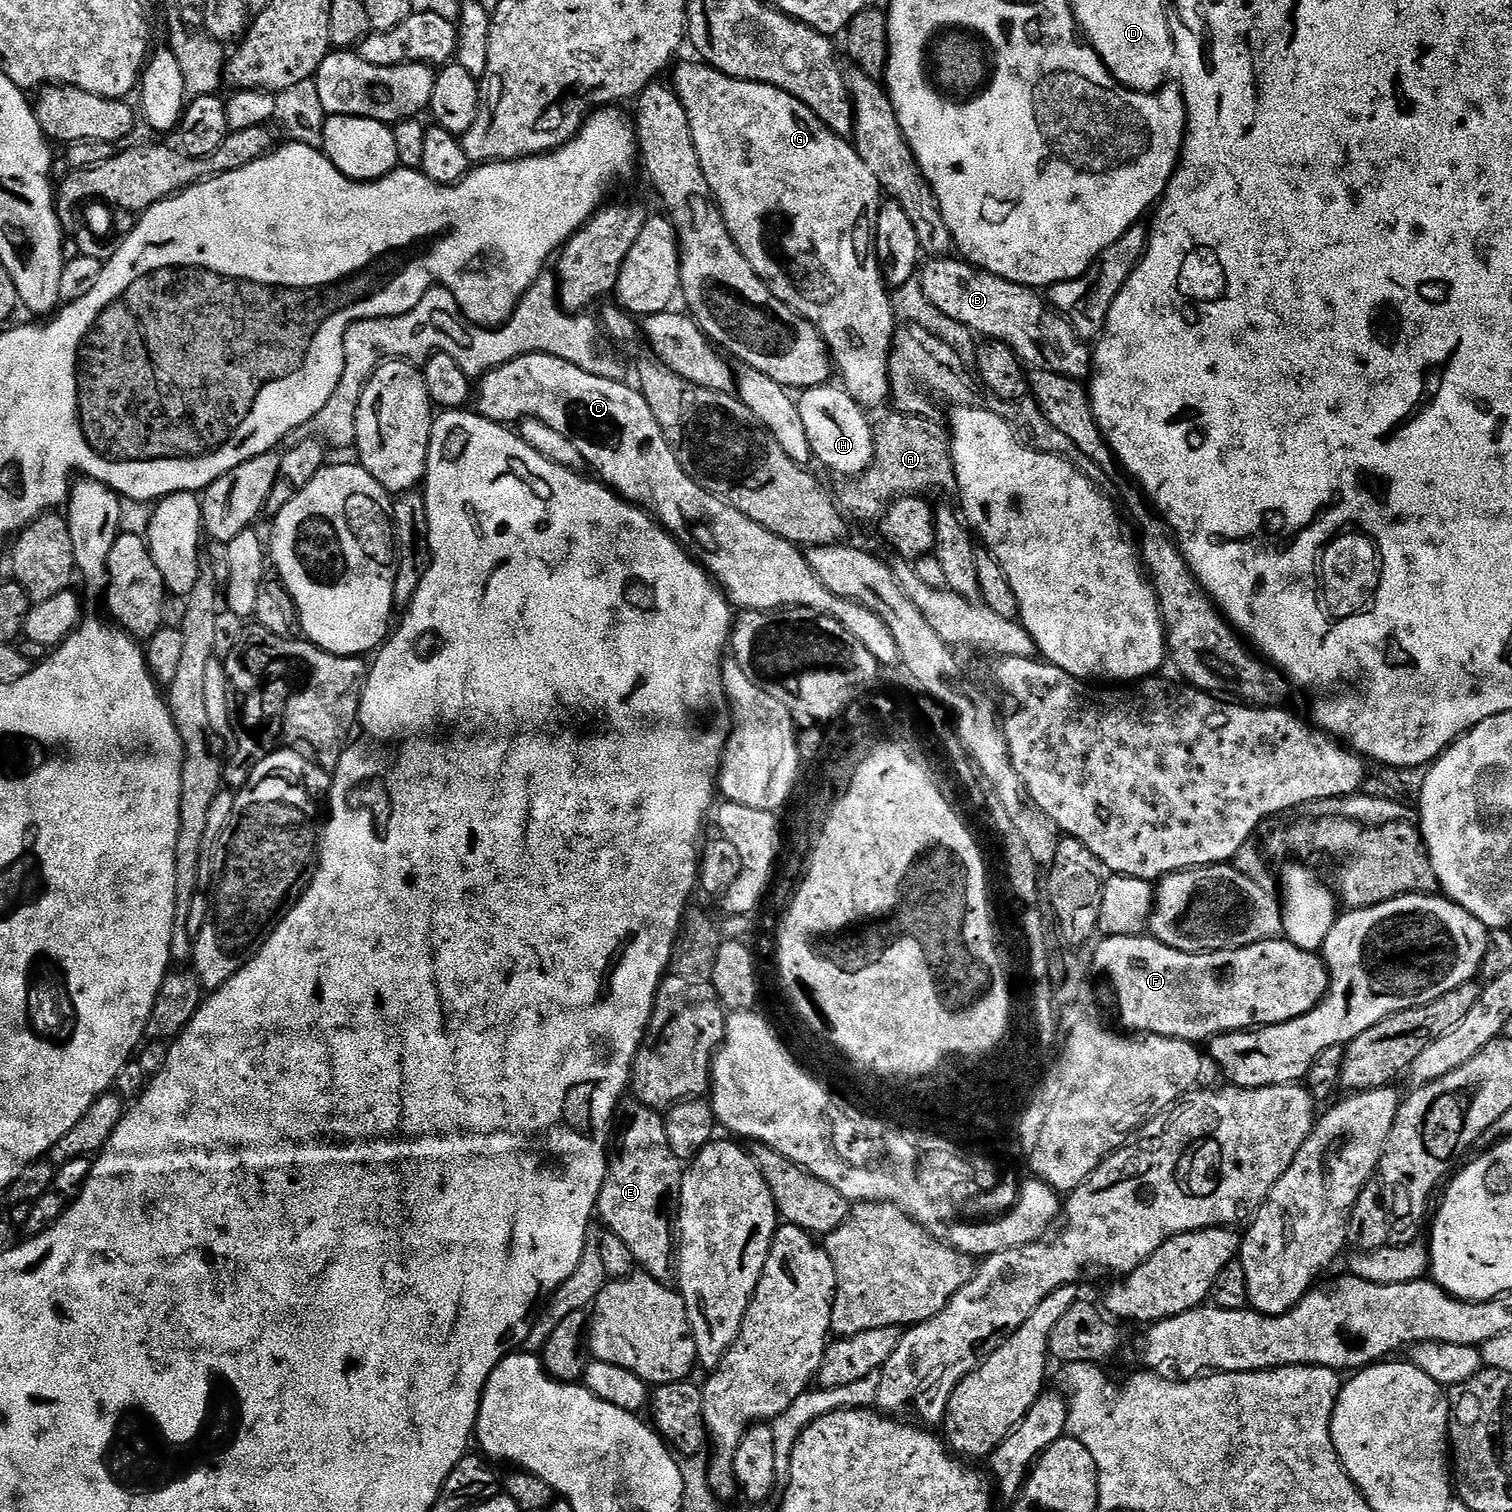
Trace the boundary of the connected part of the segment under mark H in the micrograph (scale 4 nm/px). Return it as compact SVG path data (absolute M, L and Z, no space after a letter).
M820 384L817 388L805 388L799 393L802 422L806 425L806 438L810 438L813 457L843 478L855 478L862 476L872 465L874 424L868 421L869 413L861 404L843 387L835 388L834 384Z

